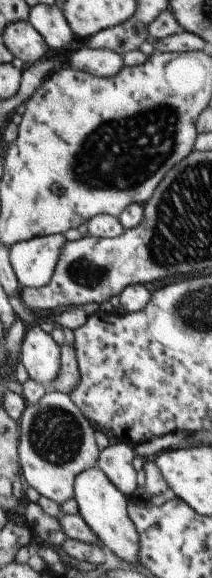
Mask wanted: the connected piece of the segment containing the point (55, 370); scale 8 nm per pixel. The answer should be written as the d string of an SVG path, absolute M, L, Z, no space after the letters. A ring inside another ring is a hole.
M38 325L28 328L20 338L23 343L20 361L28 371L28 376L51 389L60 373L61 347L50 333Z

